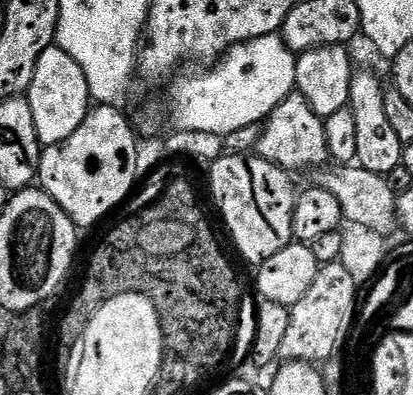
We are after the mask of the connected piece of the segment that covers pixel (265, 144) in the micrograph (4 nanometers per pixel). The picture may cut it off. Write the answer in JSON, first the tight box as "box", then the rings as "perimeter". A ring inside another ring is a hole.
{"box":[253,93,330,171],"perimeter":[[[290,93],[266,118],[253,152],[260,159],[287,171],[308,169],[312,165],[325,166],[330,161],[330,152],[328,139],[324,136],[324,120],[316,116],[302,93]]]}

